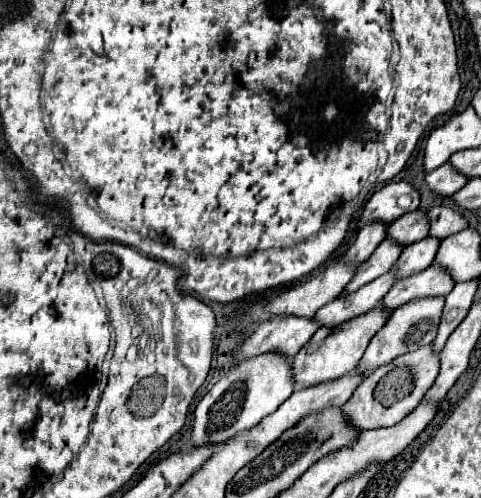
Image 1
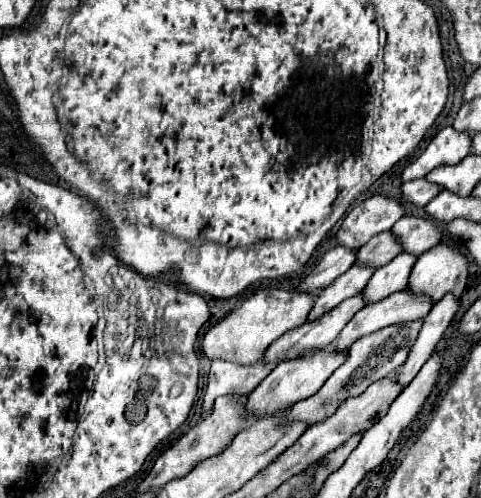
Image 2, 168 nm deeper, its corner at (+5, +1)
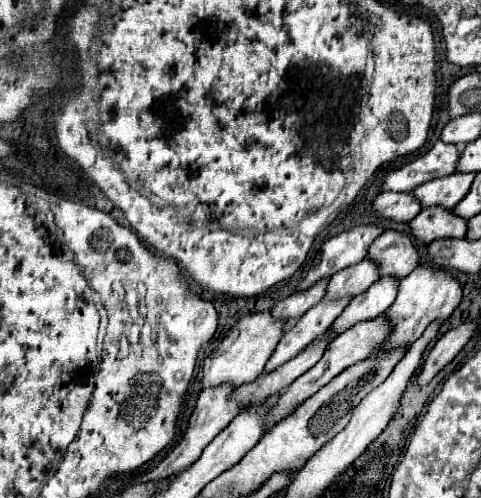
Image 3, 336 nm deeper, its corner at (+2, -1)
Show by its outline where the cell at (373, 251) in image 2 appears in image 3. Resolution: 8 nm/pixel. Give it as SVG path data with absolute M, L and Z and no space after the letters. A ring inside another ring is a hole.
M363 258L359 264L349 266L331 276L325 298L357 296L365 292L375 280L379 280L379 268L373 264L373 260Z

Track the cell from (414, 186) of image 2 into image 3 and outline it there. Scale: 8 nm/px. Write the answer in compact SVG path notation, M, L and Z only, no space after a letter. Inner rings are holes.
M381 192L375 202L373 210L381 218L389 218L395 222L409 222L421 212L421 202L413 196L413 192Z

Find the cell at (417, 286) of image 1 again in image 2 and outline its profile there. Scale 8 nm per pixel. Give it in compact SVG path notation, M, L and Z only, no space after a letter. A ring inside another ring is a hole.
M406 290L394 292L390 298L358 310L356 316L342 330L338 342L334 344L334 350L348 350L358 338L378 332L386 326L420 320L430 312L430 308L432 304L426 302L426 298L414 298L414 294L406 294Z

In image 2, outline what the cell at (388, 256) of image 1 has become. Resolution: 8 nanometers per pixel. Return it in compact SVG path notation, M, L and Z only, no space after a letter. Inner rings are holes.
M354 266L348 272L344 272L340 278L336 278L328 288L324 288L318 294L314 306L312 306L310 314L308 314L308 322L318 320L322 314L330 312L332 308L336 308L346 298L352 298L352 296L360 294L364 290L366 282L370 280L372 272L374 270L370 270L368 266Z

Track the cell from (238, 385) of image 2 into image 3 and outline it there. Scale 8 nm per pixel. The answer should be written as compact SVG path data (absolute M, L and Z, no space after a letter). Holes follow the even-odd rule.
M219 384L219 386L211 386L211 388L205 388L201 394L199 394L199 400L197 400L197 406L195 406L195 412L189 420L189 428L187 432L183 434L183 440L171 450L171 454L157 466L153 468L149 474L143 474L139 480L135 482L149 482L149 480L161 480L163 476L173 476L173 474L179 474L183 472L185 468L189 468L203 452L203 448L243 410L243 404L235 398L231 398L235 392L235 386L231 384Z

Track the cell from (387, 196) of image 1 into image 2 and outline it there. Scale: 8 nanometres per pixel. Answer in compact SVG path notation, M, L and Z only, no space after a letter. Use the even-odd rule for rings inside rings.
M372 196L344 218L340 230L336 232L336 242L344 248L360 248L372 236L390 230L390 226L394 226L402 214L404 208L400 202L384 196Z

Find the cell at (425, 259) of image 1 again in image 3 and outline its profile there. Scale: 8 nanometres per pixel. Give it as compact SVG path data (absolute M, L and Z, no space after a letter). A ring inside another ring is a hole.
M393 276L379 278L373 286L369 286L361 296L355 296L351 304L341 312L341 316L333 322L333 330L337 334L345 332L357 322L377 318L389 310L389 304L393 304L397 296L397 284L399 280L393 280Z

